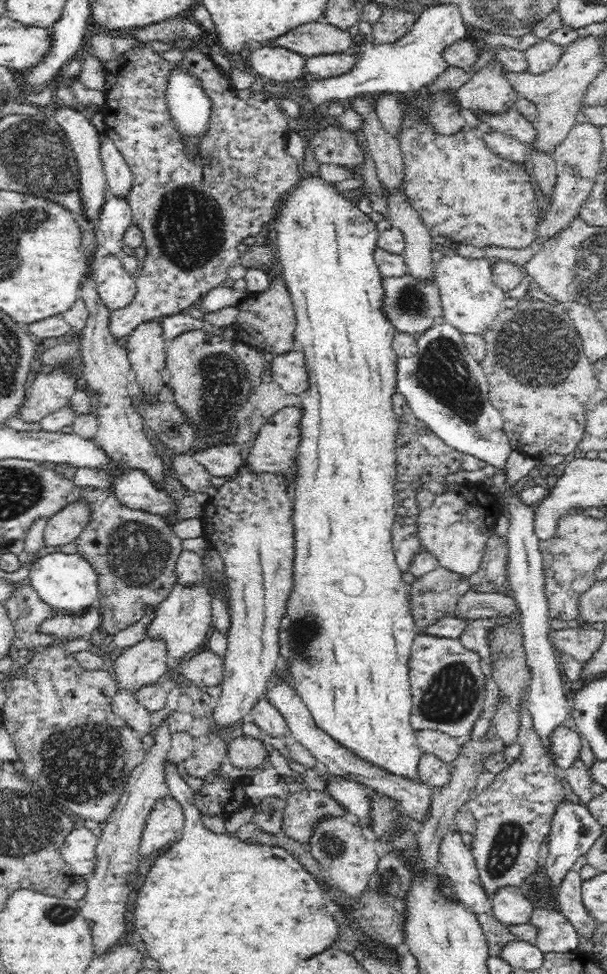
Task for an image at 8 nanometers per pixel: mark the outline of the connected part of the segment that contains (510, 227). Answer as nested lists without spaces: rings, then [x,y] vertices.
[[[414,108],[410,112],[410,116],[406,118],[406,123],[404,123],[404,130],[402,131],[402,136],[399,138],[399,143],[401,144],[401,149],[405,158],[405,172],[406,176],[404,178],[404,189],[406,189],[406,195],[410,197],[410,203],[412,207],[420,214],[420,219],[424,222],[424,225],[428,227],[430,234],[434,237],[437,235],[444,235],[444,237],[453,240],[458,244],[468,244],[474,247],[486,247],[487,245],[493,245],[503,248],[527,248],[537,244],[537,236],[539,233],[539,221],[542,218],[542,211],[538,208],[538,202],[536,201],[534,188],[532,188],[531,177],[526,171],[523,162],[514,162],[513,160],[502,158],[497,154],[494,154],[482,141],[480,135],[466,128],[455,135],[440,135],[432,131],[431,125],[428,124],[425,117],[426,113],[419,108]]]

